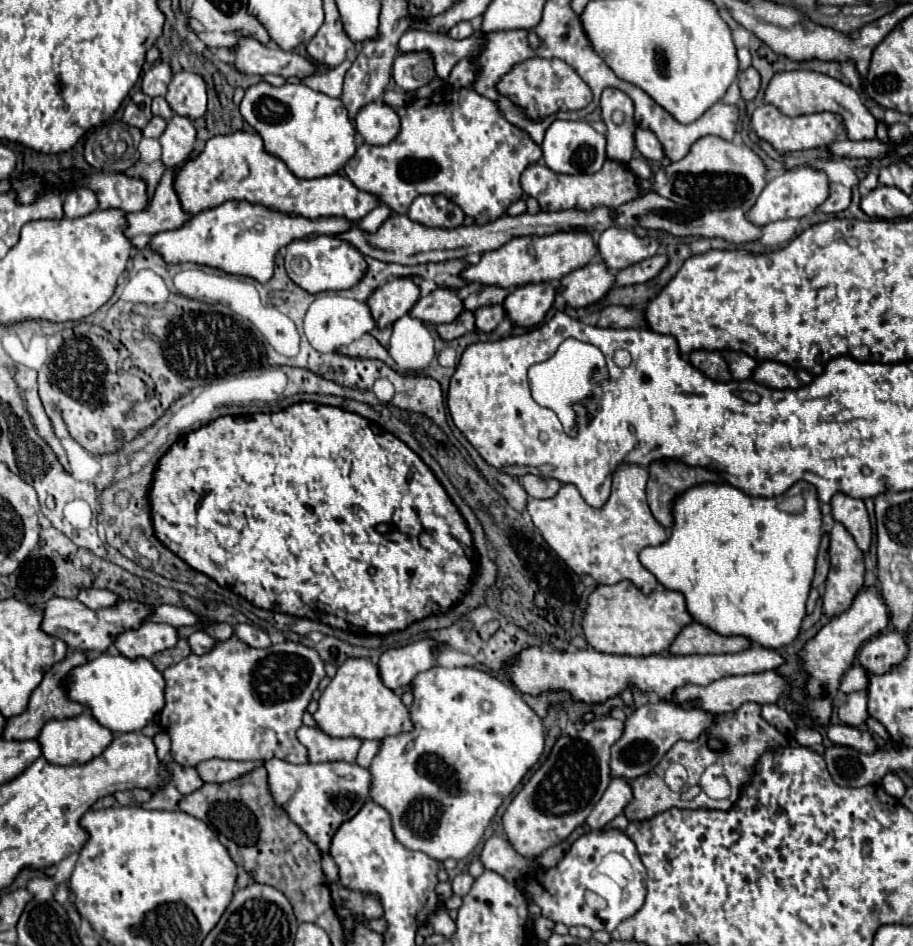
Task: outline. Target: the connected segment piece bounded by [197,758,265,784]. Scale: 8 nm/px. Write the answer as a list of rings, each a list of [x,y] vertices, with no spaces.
[[[207,760],[207,762],[201,762],[197,766],[197,772],[199,776],[203,778],[203,782],[229,782],[229,780],[235,780],[235,778],[241,778],[245,776],[245,772],[251,772],[253,768],[257,766],[263,766],[265,762],[233,762],[233,760]]]

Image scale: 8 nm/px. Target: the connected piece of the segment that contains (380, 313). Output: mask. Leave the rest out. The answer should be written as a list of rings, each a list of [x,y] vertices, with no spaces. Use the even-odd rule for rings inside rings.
[[[391,278],[377,288],[367,302],[377,328],[391,326],[395,320],[409,314],[419,300],[419,294],[421,290],[411,278]]]

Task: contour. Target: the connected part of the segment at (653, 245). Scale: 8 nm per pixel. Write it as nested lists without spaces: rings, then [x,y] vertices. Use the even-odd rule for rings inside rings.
[[[611,226],[599,236],[599,256],[611,270],[623,270],[631,264],[647,260],[661,250],[657,238],[641,238],[633,230]]]

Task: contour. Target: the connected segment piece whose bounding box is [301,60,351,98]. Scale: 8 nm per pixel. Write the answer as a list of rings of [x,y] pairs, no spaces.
[[[345,60],[343,64],[339,64],[337,68],[329,70],[329,72],[321,72],[317,76],[309,76],[309,78],[303,78],[301,82],[313,90],[319,90],[327,96],[333,96],[333,98],[339,98],[341,92],[343,92],[343,76],[345,72],[349,70],[351,62]]]

